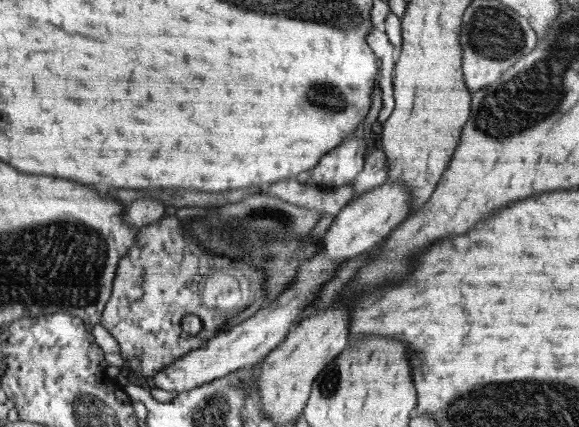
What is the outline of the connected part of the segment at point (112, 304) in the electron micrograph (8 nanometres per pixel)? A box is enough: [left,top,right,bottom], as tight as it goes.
[100,218,266,377]

